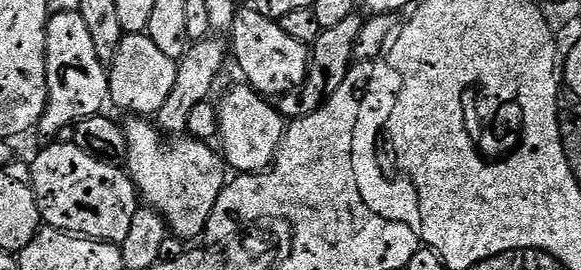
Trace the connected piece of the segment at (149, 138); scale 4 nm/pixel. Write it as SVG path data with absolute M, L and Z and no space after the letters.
M129 118L124 121L125 137L129 147L127 175L133 181L137 195L148 207L165 219L168 231L173 232L185 242L193 242L197 235L209 227L211 210L215 210L215 202L219 202L219 194L227 183L227 165L222 153L212 143L192 138L166 138L156 123L145 118Z

